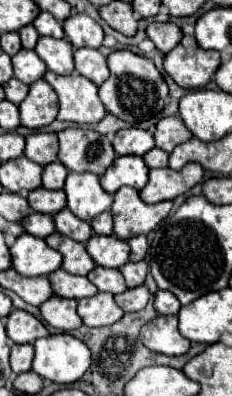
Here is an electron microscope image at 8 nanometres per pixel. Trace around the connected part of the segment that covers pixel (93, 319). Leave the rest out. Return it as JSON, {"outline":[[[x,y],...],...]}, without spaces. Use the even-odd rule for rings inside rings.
{"outline":[[[97,293],[93,297],[81,299],[77,313],[83,319],[83,325],[87,325],[87,327],[111,325],[123,317],[123,311],[115,303],[113,295],[109,295],[109,293]]]}

